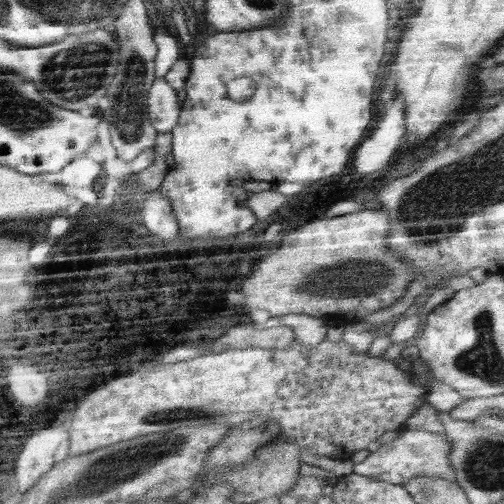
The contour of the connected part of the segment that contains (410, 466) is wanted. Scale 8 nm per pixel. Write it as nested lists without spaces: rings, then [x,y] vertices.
[[[423,430],[402,431],[395,441],[382,445],[378,450],[353,466],[353,472],[361,475],[370,475],[389,483],[406,484],[410,478],[418,476],[434,476],[455,482],[454,466],[450,465],[450,450],[453,450],[453,440],[444,433],[434,433]]]

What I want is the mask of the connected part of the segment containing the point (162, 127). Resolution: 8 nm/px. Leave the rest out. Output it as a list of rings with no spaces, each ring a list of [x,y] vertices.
[[[157,78],[149,93],[149,111],[153,125],[160,133],[172,133],[177,129],[183,112],[180,95],[168,79]]]

